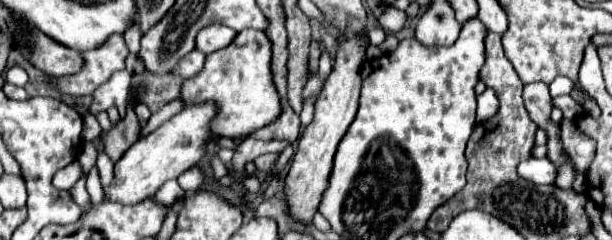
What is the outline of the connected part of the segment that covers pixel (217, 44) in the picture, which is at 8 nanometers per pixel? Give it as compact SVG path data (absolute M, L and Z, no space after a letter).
M212 24L206 26L204 30L200 30L198 34L198 42L196 48L202 50L204 54L212 54L216 50L222 50L226 46L230 46L230 42L236 38L236 30L224 26L224 24Z

